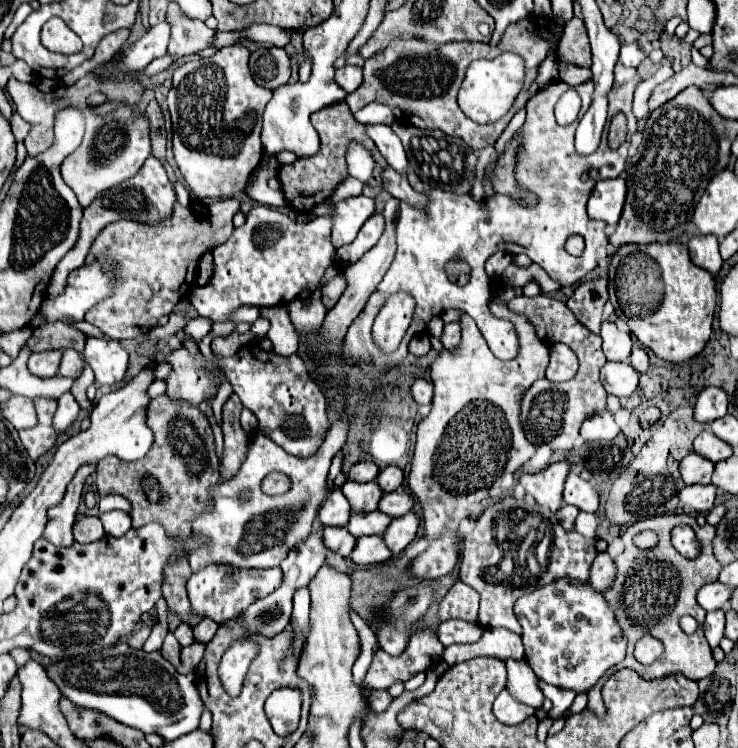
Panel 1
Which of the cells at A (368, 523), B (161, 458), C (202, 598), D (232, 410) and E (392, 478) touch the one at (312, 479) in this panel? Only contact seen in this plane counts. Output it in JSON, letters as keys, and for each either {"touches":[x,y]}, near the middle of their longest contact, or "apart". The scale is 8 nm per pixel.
{"A":"apart","B":{"touches":[208,510]},"C":{"touches":[236,568]},"D":{"touches":[242,462]},"E":"apart"}

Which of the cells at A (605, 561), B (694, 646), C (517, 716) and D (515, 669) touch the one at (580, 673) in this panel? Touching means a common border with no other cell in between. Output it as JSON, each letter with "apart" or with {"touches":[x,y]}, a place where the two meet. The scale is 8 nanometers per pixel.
{"A":{"touches":[594,588]},"B":{"touches":[619,624]},"C":"apart","D":{"touches":[531,668]}}

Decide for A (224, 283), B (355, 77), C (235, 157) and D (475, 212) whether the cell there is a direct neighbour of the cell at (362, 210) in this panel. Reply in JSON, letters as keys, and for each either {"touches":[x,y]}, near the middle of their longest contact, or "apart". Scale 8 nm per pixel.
{"A":{"touches":[331,231]},"B":"apart","C":"apart","D":"apart"}

